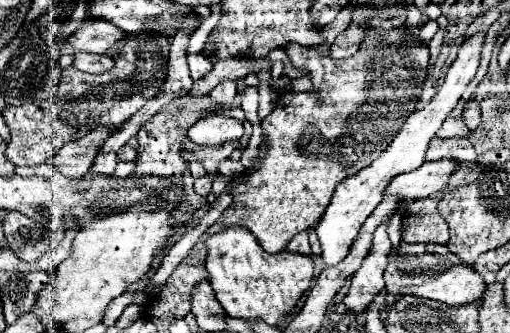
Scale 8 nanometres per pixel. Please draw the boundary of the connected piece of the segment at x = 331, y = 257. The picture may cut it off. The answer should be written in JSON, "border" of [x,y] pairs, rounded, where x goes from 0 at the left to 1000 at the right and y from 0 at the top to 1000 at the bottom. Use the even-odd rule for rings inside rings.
{"border":[[[939,93],[924,111],[912,111],[908,129],[900,135],[900,159],[892,171],[892,183],[884,189],[876,225],[873,225],[873,249],[861,261],[857,285],[845,297],[845,309],[833,327],[810,333],[794,375],[786,381],[786,393],[775,405],[775,417],[767,423],[767,435],[720,502],[712,502],[700,526],[680,532],[661,568],[657,586],[641,622],[641,634],[633,640],[633,652],[625,658],[618,694],[633,748],[633,778],[641,796],[661,796],[669,790],[669,778],[680,766],[688,730],[696,724],[696,706],[704,700],[704,682],[712,676],[712,664],[735,634],[735,622],[751,604],[751,562],[763,550],[763,538],[771,538],[782,520],[798,520],[798,514],[814,514],[818,502],[825,502],[833,489],[833,453],[841,441],[841,423],[853,411],[853,399],[861,393],[861,381],[869,375],[869,363],[880,351],[880,339],[896,321],[908,273],[916,267],[916,255],[924,249],[924,237],[931,231],[935,207],[939,207],[939,183],[943,183],[943,147],[951,129],[951,99]]]}

